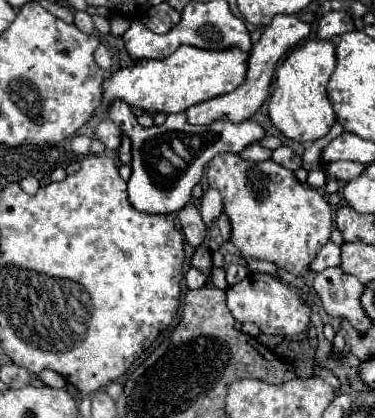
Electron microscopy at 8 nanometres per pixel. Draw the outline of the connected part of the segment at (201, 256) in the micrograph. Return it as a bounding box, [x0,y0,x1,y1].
[192,246,212,268]

